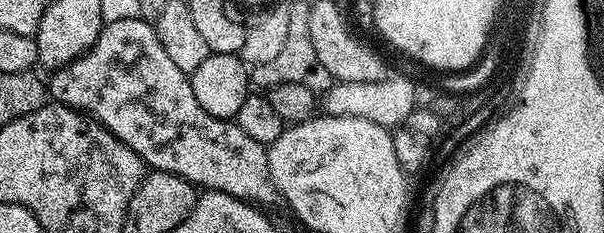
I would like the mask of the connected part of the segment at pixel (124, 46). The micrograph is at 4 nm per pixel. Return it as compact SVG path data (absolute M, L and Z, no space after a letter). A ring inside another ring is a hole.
M139 17L118 19L117 22L105 24L98 39L89 47L81 57L69 62L51 74L47 78L46 89L51 100L56 103L69 105L72 109L79 109L81 113L98 119L100 124L108 127L113 123L112 113L104 106L104 97L116 93L120 100L120 114L116 121L120 126L115 126L114 132L119 141L124 141L136 154L146 159L149 166L165 173L179 173L185 177L190 184L204 191L213 193L225 193L231 197L237 197L239 201L255 203L260 207L272 205L281 200L280 192L270 175L270 163L268 162L268 151L265 146L260 145L242 127L238 127L235 120L206 115L202 107L198 107L198 99L194 99L194 91L189 74L178 71L178 66L166 55L166 47L158 39L155 28L141 21ZM164 93L172 93L176 100L176 110L172 117L164 121ZM188 145L188 165L180 167L180 156Z

